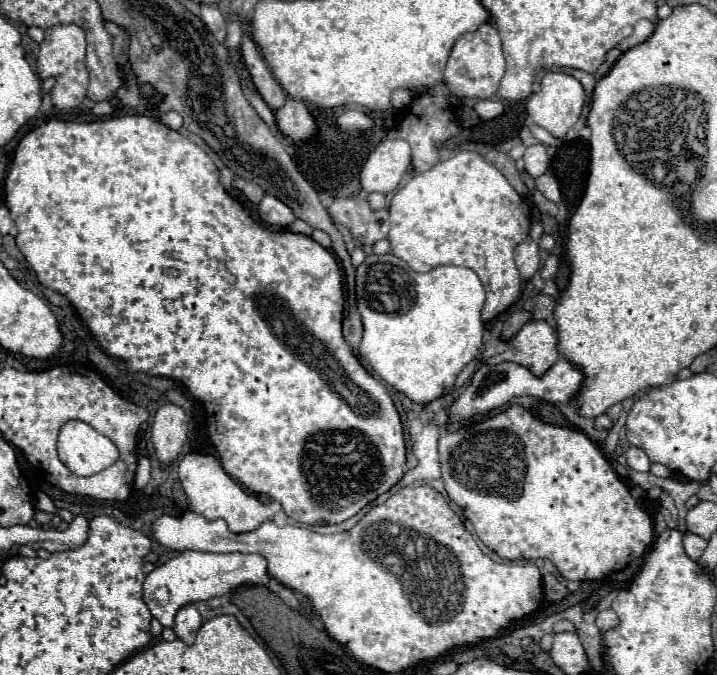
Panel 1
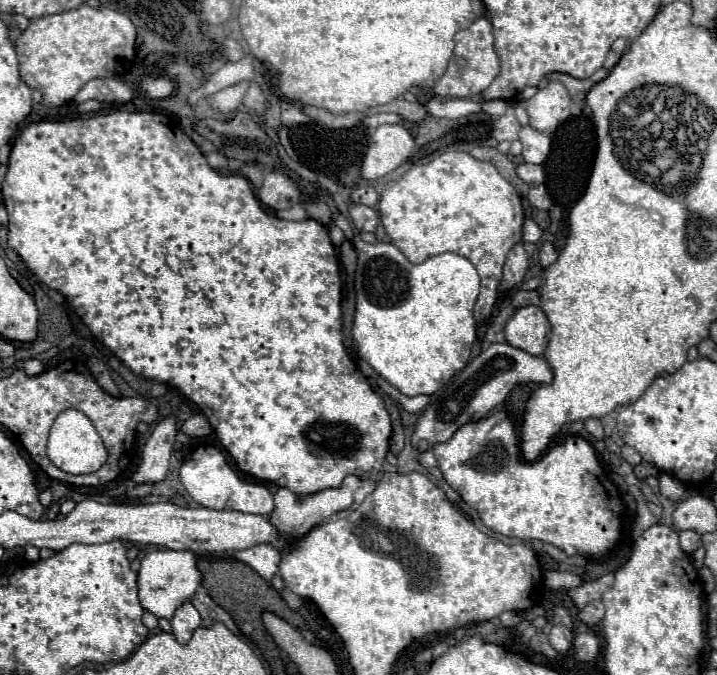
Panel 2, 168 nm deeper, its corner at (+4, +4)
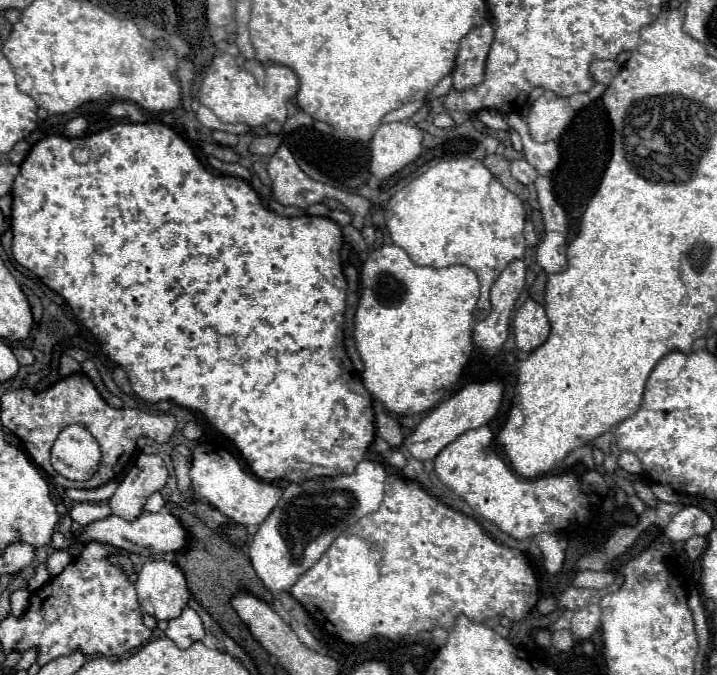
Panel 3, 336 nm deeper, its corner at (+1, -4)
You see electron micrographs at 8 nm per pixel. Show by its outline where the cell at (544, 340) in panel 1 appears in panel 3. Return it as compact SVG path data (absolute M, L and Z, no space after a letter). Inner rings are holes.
M526 299L526 303L516 311L512 327L514 327L516 347L522 353L530 353L536 347L540 347L550 333L546 311L534 299Z

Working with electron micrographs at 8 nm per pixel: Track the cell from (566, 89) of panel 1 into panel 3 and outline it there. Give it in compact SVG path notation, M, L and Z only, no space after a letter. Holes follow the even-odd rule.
M542 95L532 103L526 123L532 139L542 143L542 141L558 139L568 127L568 123L572 121L572 117L574 117L574 109L570 107L568 99L558 95Z

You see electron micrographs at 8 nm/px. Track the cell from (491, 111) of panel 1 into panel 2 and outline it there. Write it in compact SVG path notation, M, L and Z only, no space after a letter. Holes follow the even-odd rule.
M501 99L483 101L483 113L487 113L487 115L499 117L499 115L505 115L507 109L509 109L509 103L507 103L507 101L501 101Z

